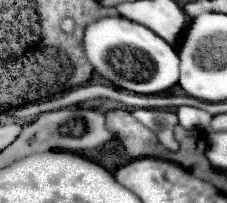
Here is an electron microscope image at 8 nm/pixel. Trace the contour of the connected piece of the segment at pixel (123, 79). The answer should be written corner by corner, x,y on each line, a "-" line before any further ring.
107,16
91,22
83,34
83,52
97,74
129,92
159,94
179,80
179,58
175,48
143,24
135,24
123,16

